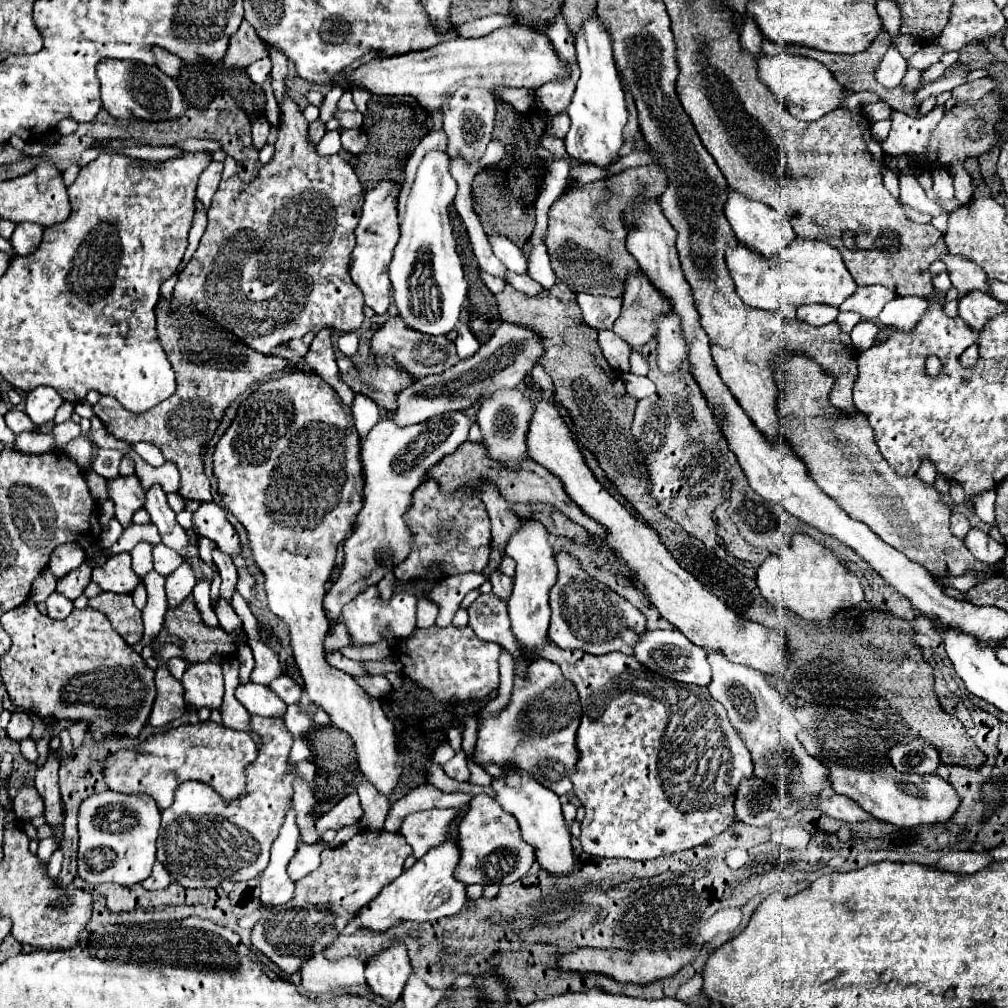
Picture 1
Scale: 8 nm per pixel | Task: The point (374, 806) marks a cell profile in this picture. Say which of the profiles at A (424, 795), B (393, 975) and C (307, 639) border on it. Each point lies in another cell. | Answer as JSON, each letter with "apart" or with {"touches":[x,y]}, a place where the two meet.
{"A":{"touches":[387,815]},"B":"apart","C":{"touches":[375,787]}}

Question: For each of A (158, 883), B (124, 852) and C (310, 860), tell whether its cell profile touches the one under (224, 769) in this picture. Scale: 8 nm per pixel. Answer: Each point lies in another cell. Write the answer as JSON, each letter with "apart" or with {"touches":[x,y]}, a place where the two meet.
{"A":"apart","B":{"touches":[137,794]},"C":"apart"}

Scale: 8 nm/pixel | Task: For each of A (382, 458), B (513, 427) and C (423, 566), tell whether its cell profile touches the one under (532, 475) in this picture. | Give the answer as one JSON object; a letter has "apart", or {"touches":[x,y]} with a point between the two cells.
{"A":{"touches":[444,457]},"B":{"touches":[501,460]},"C":{"touches":[454,489]}}

